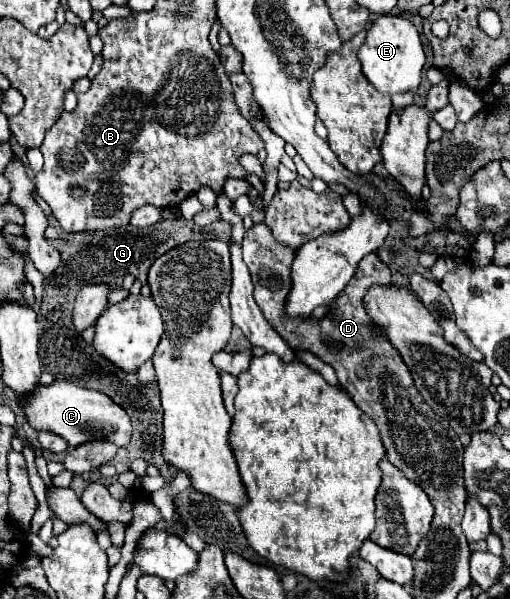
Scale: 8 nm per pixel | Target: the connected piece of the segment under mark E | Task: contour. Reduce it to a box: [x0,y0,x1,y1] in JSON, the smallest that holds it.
[357,16,425,94]

